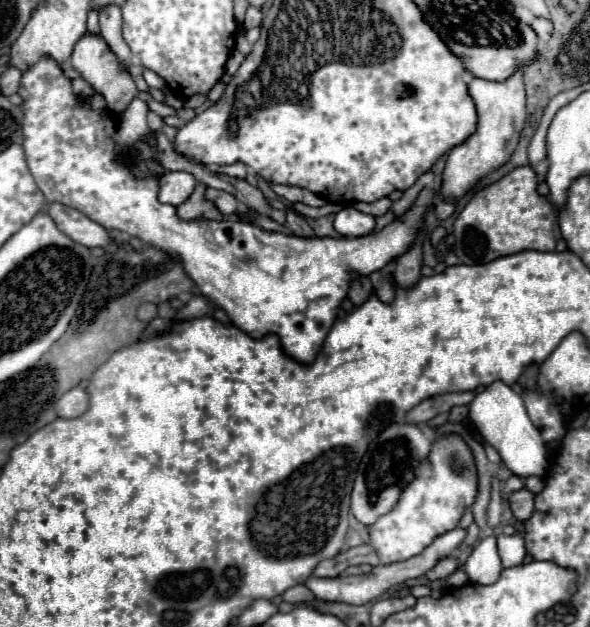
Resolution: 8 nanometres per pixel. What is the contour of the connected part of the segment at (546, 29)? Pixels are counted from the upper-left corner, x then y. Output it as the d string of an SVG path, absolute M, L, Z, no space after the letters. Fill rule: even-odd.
M536 17L536 19L532 21L532 25L530 25L530 27L536 31L536 35L540 37L540 41L548 41L548 39L552 37L552 25L550 25L550 21L548 21L548 19Z

